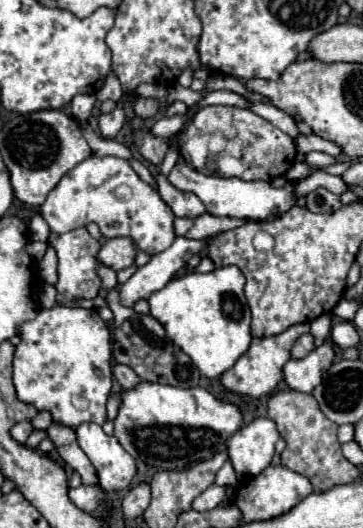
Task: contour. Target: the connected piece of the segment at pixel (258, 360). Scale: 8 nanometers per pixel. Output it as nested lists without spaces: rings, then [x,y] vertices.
[[[307,322],[295,324],[287,328],[285,332],[277,334],[275,338],[253,338],[249,350],[237,360],[237,364],[231,370],[227,370],[221,376],[223,386],[231,392],[239,392],[253,398],[261,398],[275,392],[277,384],[283,380],[283,366],[291,358],[291,348],[295,340],[305,332],[310,332],[310,324]]]

